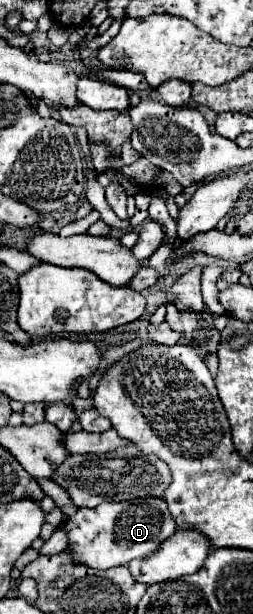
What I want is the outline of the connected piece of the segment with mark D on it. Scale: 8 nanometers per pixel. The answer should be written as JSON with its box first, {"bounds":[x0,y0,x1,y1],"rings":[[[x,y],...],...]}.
{"bounds":[63,498,177,570],"rings":[[[135,498],[129,502],[103,502],[97,508],[79,508],[63,526],[69,532],[69,546],[75,552],[75,560],[103,570],[151,554],[177,528],[163,498]]]}

